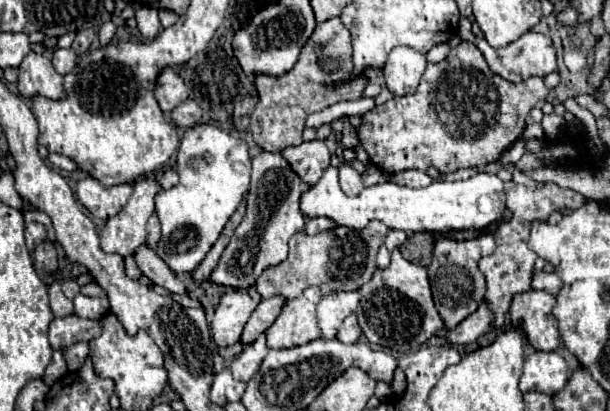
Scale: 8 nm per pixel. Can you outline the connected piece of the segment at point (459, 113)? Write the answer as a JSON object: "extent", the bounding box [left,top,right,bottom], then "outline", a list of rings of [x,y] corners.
{"extent":[358,41,550,175],"outline":[[[462,41],[442,63],[428,63],[414,95],[402,99],[392,97],[390,101],[364,113],[362,125],[358,127],[358,137],[362,141],[362,147],[370,155],[370,161],[388,175],[406,169],[426,171],[428,167],[434,167],[440,173],[482,167],[498,159],[514,141],[522,137],[526,115],[538,101],[544,101],[548,93],[550,89],[544,85],[542,77],[528,77],[522,83],[512,83],[492,73],[480,49],[474,43]]]}

